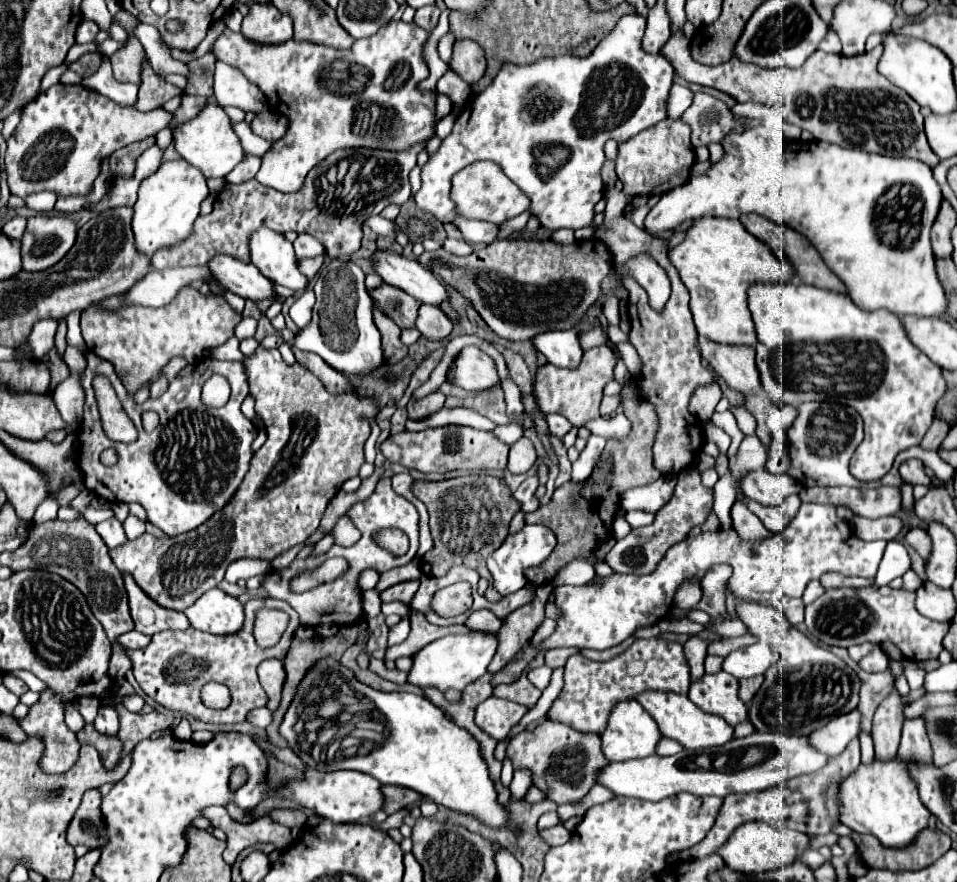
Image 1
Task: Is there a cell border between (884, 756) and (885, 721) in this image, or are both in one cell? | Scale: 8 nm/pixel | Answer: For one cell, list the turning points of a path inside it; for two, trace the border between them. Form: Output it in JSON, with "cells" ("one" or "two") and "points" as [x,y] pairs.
{"cells":"one","points":[[881,739]]}

